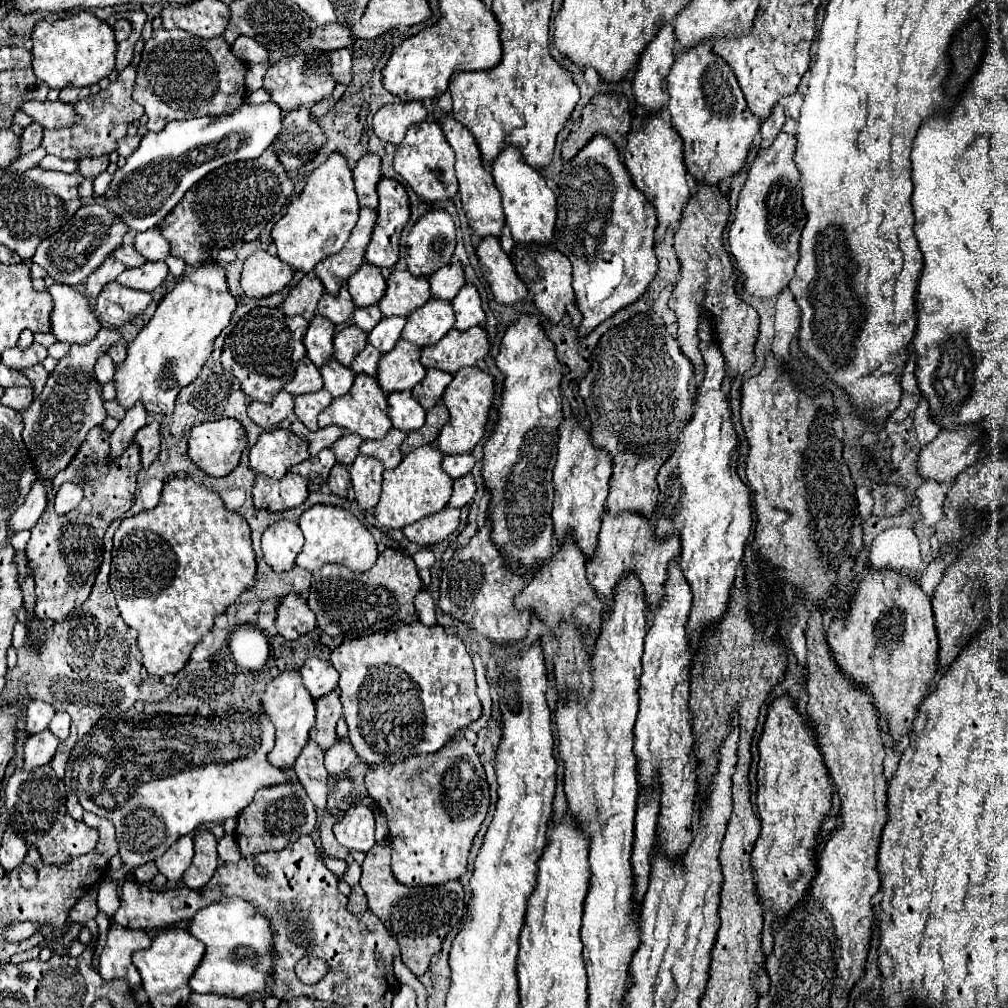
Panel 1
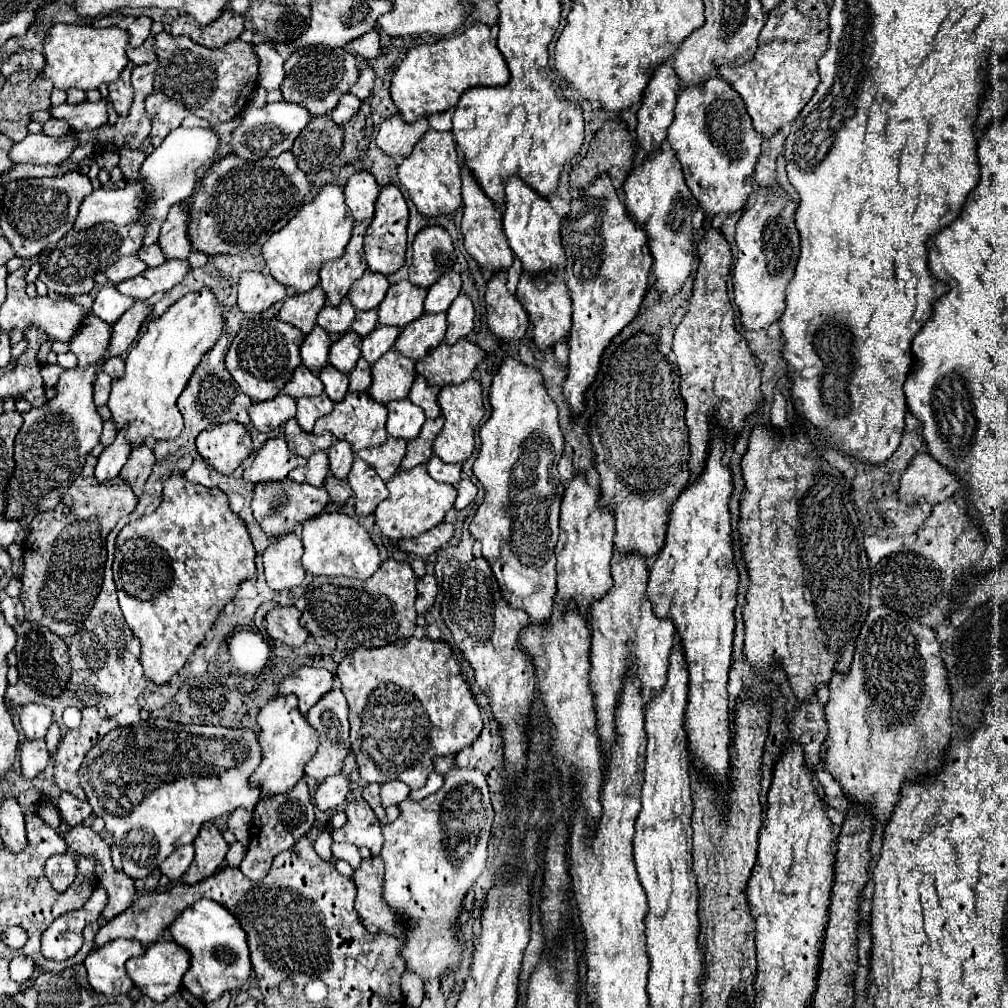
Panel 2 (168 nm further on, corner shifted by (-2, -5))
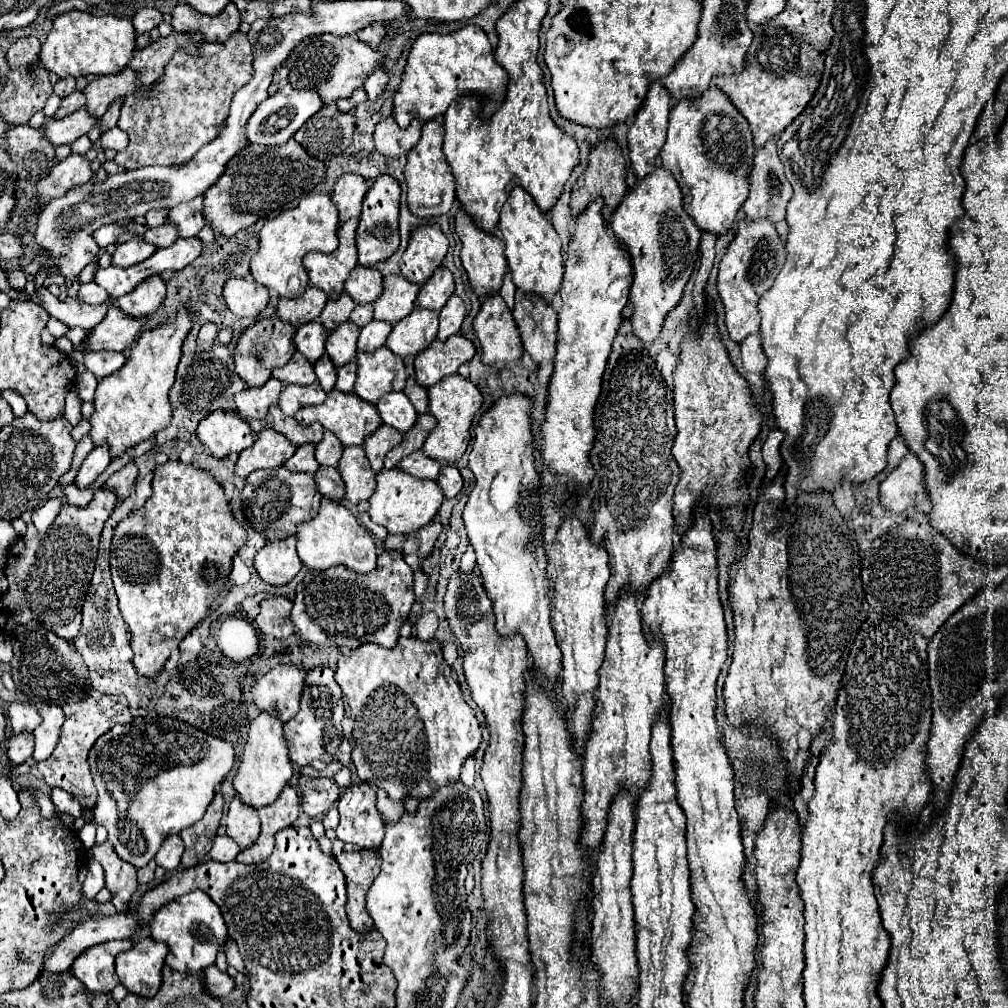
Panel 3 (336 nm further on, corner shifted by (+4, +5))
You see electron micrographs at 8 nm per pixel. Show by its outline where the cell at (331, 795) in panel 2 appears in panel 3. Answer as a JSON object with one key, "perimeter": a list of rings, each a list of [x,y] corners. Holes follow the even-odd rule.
{"perimeter":[[[299,778],[301,808],[309,818],[325,814],[339,798],[339,786],[331,778]]]}

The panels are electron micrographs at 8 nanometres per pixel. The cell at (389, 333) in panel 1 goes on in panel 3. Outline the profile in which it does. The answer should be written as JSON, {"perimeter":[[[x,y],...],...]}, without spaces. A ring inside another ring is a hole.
{"perimeter":[[[373,320],[367,326],[363,326],[361,334],[359,334],[359,342],[357,342],[359,352],[373,352],[373,350],[381,348],[385,344],[391,328],[393,328],[391,324],[381,322],[381,320]]]}

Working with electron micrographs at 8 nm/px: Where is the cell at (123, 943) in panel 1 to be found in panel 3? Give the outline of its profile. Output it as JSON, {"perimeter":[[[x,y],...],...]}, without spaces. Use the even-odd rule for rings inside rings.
{"perimeter":[[[111,940],[105,944],[91,946],[71,966],[71,974],[89,990],[89,992],[111,992],[119,978],[115,974],[115,956],[123,950],[129,950],[129,940]]]}

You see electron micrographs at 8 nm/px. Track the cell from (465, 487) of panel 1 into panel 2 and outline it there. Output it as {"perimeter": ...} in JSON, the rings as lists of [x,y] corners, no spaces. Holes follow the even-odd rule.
{"perimeter":[[[463,478],[455,484],[457,490],[457,500],[455,500],[455,510],[463,510],[469,502],[473,502],[473,498],[477,496],[477,488],[469,478]]]}

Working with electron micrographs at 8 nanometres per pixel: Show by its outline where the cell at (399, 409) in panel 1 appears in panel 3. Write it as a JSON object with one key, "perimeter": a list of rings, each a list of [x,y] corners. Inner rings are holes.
{"perimeter":[[[389,392],[375,406],[381,414],[381,420],[397,428],[399,432],[407,432],[415,424],[417,412],[413,410],[413,404],[409,402],[409,398],[405,398],[403,392]]]}

